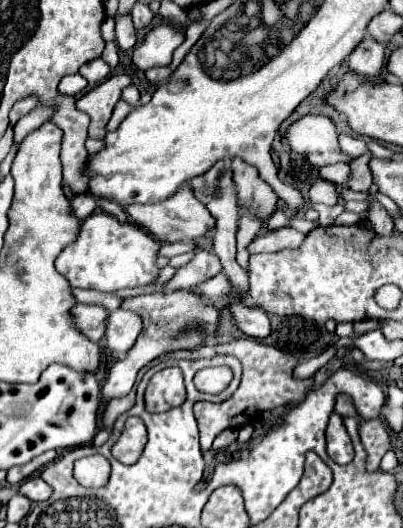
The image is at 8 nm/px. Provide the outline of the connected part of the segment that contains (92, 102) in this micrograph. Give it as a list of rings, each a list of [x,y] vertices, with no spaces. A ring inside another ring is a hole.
[[[125,74],[111,76],[103,84],[89,90],[87,94],[83,94],[77,100],[77,108],[91,116],[91,126],[89,126],[91,138],[105,138],[111,112],[113,112],[117,100],[121,98],[121,90],[129,84],[131,84],[131,78]]]

